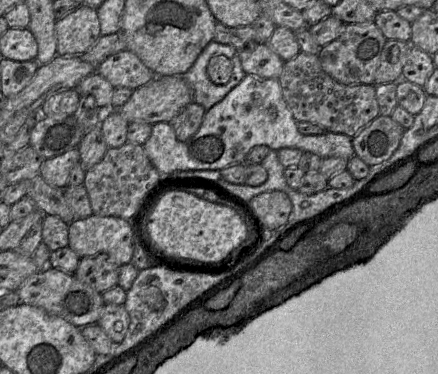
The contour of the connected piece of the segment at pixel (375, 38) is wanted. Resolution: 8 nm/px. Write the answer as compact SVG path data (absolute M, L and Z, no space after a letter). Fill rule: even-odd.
M375 22L346 24L341 35L323 46L318 56L323 70L336 81L345 85L374 84L386 41Z

